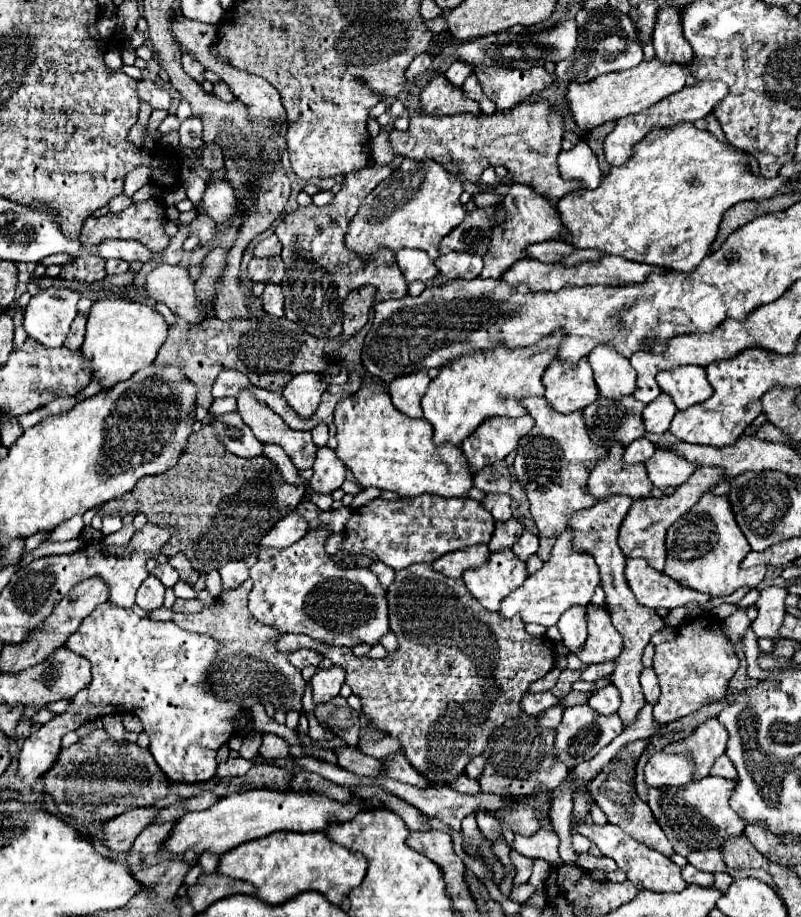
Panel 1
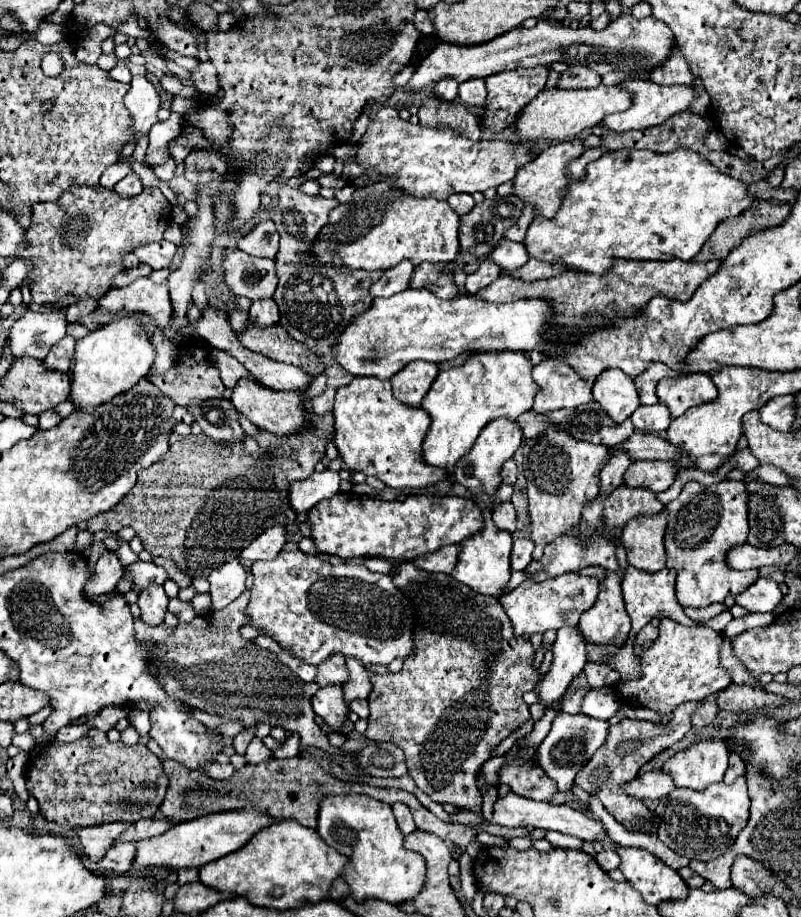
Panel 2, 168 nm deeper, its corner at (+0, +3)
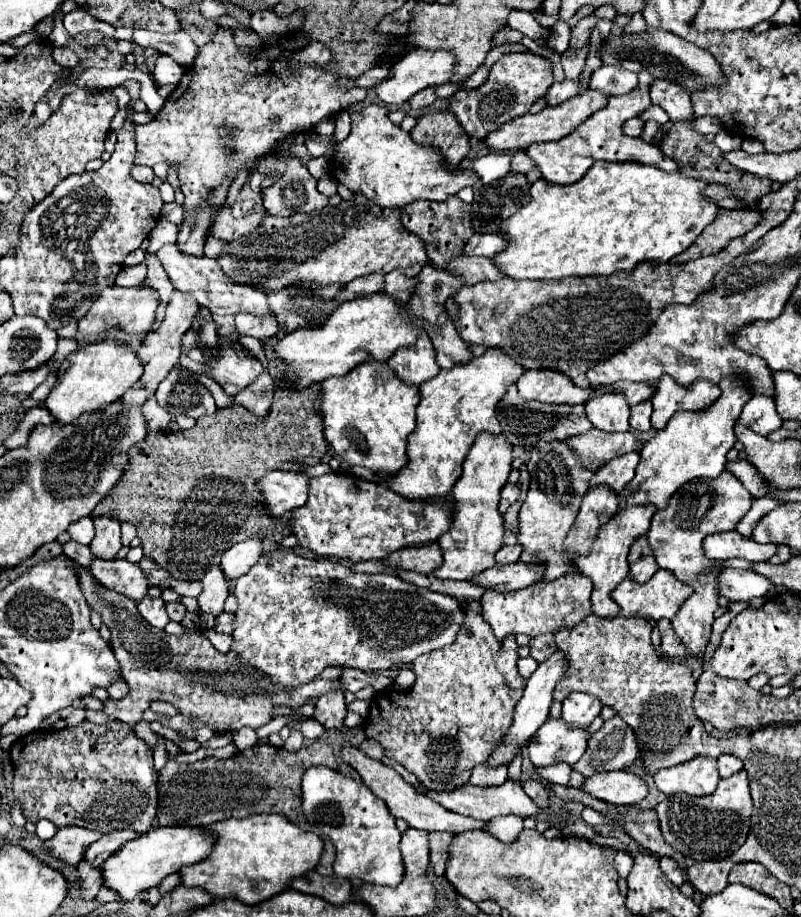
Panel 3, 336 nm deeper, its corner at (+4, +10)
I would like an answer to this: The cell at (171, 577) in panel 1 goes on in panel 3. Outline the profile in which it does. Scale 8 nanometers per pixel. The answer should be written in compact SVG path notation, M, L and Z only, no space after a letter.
M93 559L91 573L101 581L107 589L125 593L133 601L139 601L147 595L149 583L145 573L141 571L139 563L131 563L127 559L113 559L113 561L101 561Z

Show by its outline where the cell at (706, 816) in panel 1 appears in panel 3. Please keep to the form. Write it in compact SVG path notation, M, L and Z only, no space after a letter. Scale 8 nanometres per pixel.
M745 771L721 779L717 791L711 795L693 797L687 793L673 793L667 795L667 799L655 807L663 839L673 849L693 857L695 861L721 859L733 853L733 849L737 849L747 837L751 809L753 809L753 801L749 795L749 783Z

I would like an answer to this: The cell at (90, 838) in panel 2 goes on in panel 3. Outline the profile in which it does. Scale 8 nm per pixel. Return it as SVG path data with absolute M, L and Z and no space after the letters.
M61 827L53 839L45 841L45 847L59 859L65 859L71 865L81 863L85 851L91 843L101 839L101 831L83 829L83 827Z

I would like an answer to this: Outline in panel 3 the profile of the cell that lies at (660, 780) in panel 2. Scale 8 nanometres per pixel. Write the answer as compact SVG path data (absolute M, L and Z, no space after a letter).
M631 771L597 773L585 781L583 789L589 791L589 795L615 805L635 805L645 799L649 791L647 783Z

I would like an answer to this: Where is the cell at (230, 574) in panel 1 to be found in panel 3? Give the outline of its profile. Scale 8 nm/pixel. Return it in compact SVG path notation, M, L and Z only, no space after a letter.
M219 565L211 567L201 581L203 581L203 593L199 595L201 611L211 615L223 613L223 605L229 595L229 579L221 571L221 567Z

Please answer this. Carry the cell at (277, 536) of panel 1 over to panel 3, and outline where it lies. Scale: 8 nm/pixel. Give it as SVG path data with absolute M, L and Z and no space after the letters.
M257 535L249 537L225 551L225 555L221 557L221 569L233 581L245 575L251 569L251 565L257 563L261 553L263 553L263 537Z

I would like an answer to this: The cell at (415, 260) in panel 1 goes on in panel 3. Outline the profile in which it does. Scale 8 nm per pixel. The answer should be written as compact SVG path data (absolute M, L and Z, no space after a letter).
M373 273L373 277L357 277L357 281L351 281L343 287L343 291L337 295L337 301L349 301L353 297L363 297L365 293L383 291L383 285L385 273Z

